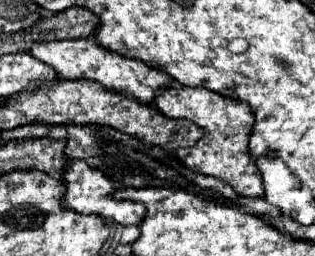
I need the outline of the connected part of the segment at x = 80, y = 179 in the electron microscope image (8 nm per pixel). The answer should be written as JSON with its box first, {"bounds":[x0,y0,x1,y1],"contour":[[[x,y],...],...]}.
{"bounds":[64,159,146,225],"contour":[[[78,159],[70,161],[70,165],[64,171],[64,185],[66,185],[64,205],[72,211],[78,211],[82,215],[96,213],[96,215],[102,215],[106,221],[118,223],[118,225],[140,225],[140,221],[144,219],[146,207],[142,203],[114,199],[112,193],[118,191],[118,187],[100,169],[92,169],[84,161],[78,161]]]}

